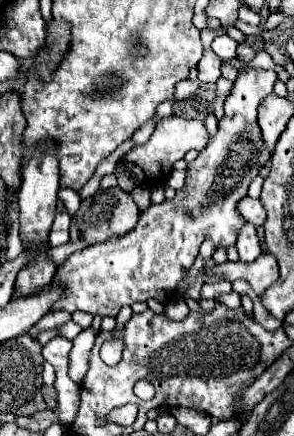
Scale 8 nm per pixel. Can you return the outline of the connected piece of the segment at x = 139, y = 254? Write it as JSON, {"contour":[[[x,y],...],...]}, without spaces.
{"contour":[[[240,70],[234,88],[224,102],[226,114],[218,124],[216,136],[198,154],[198,158],[188,164],[186,186],[176,192],[174,200],[150,204],[146,210],[142,210],[136,228],[126,232],[126,236],[92,244],[80,252],[74,252],[64,264],[60,264],[52,286],[44,288],[44,292],[60,286],[64,288],[64,298],[58,300],[52,310],[82,310],[94,316],[116,316],[122,306],[146,302],[148,298],[166,304],[174,296],[178,282],[192,268],[198,248],[206,236],[212,238],[214,246],[222,248],[236,242],[236,236],[244,224],[236,204],[246,196],[258,168],[270,158],[270,152],[262,144],[256,110],[272,92],[276,80],[278,76],[274,70]]]}

